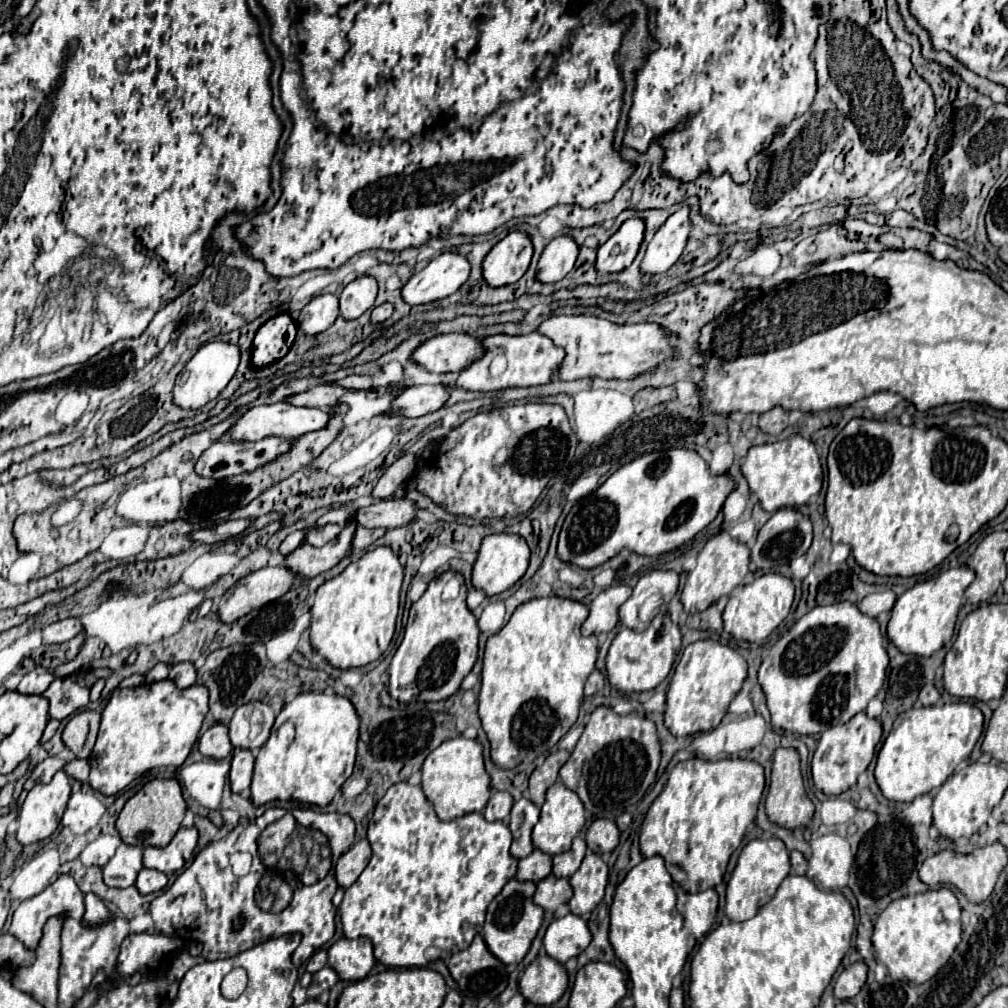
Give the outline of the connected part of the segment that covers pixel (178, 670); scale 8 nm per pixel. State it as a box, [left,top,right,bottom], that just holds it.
[170,662,196,688]

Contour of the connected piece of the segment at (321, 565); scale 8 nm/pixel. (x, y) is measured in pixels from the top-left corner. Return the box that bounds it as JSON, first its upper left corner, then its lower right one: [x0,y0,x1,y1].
[284,520,356,578]

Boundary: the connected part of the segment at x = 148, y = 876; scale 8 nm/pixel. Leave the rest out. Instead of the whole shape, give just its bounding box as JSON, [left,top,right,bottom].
[136,868,168,896]

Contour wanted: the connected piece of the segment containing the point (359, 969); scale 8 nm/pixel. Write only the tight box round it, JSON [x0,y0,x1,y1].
[328,938,374,982]

